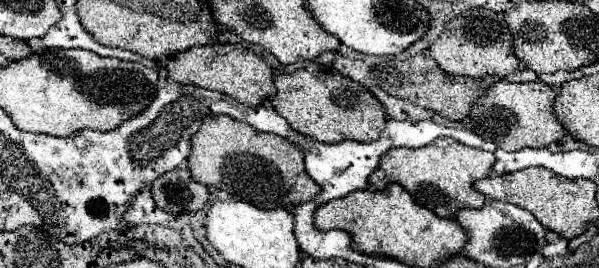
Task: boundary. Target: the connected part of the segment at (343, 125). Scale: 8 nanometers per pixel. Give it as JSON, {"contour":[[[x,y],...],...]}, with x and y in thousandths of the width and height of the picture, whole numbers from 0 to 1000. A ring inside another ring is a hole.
{"contour":[[[516,235],[492,272],[459,280],[462,347],[449,369],[456,407],[479,444],[479,459],[536,534],[563,534],[576,519],[623,526],[636,504],[646,451],[639,392],[603,310],[569,280],[559,257]]]}

